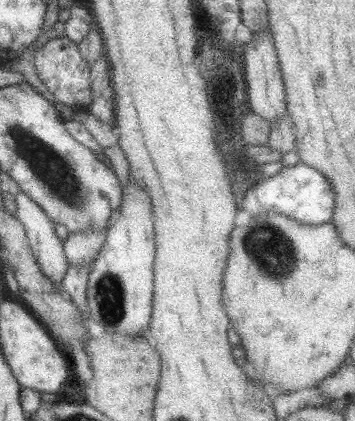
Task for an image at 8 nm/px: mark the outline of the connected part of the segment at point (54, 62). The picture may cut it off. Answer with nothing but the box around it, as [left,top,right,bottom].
[34,34,93,107]

